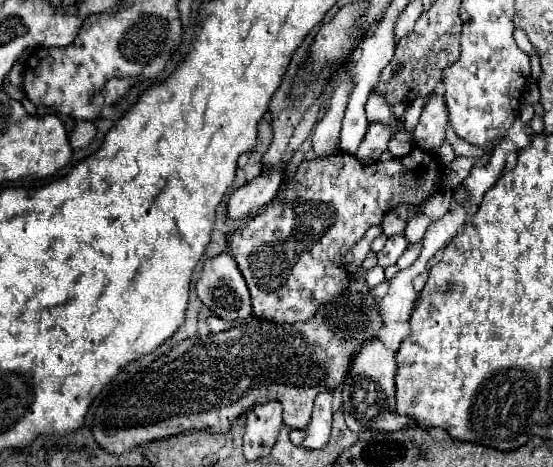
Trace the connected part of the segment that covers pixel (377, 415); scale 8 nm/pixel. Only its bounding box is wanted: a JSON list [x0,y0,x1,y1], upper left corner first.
[342,341,412,431]

